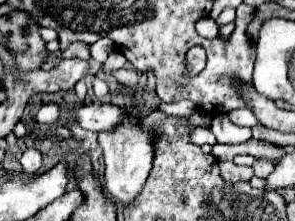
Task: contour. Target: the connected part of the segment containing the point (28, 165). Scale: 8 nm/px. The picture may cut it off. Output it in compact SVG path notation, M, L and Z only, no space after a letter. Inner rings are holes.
M27 148L25 152L23 152L23 156L21 156L21 166L23 166L23 170L25 172L29 172L29 174L33 174L33 172L37 172L41 166L43 166L43 160L41 160L41 152L39 150L35 150L35 148Z

